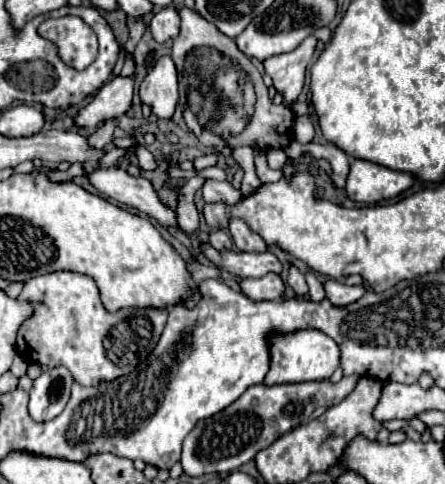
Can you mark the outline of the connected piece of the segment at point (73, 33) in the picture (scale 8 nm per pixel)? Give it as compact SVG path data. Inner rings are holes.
M79 17L47 19L39 25L39 35L57 47L57 55L67 67L85 69L97 57L97 37Z

